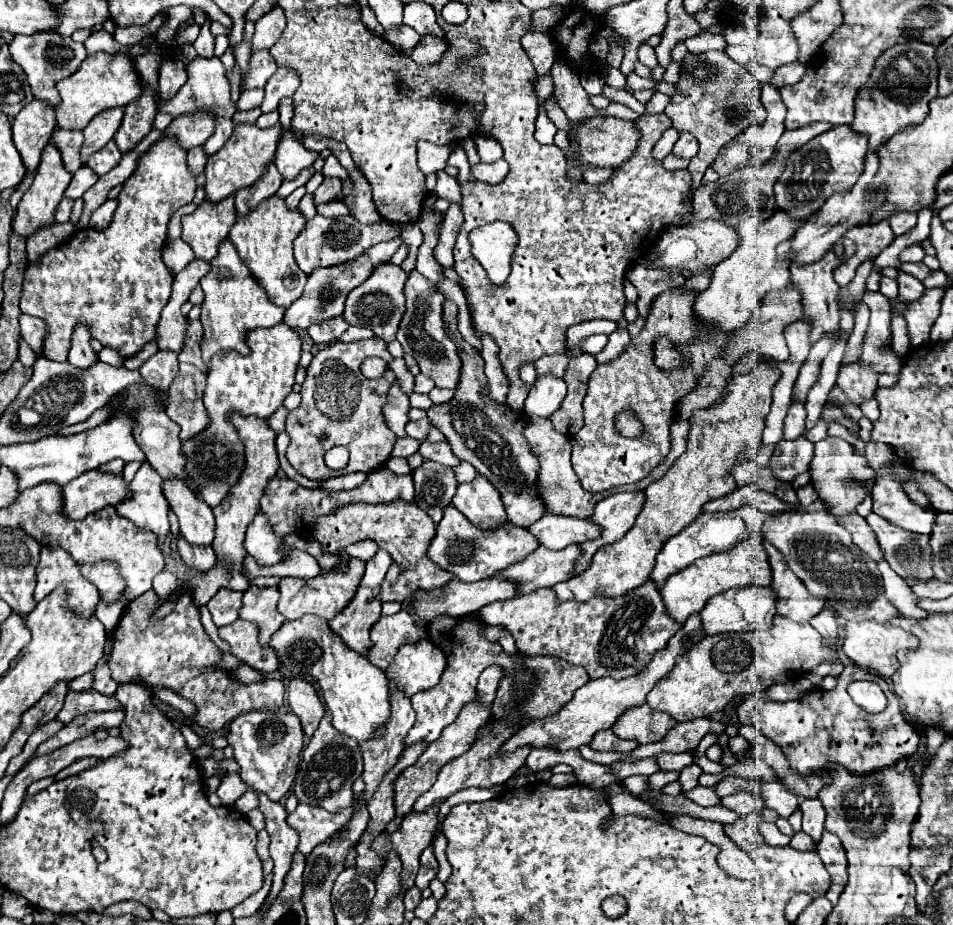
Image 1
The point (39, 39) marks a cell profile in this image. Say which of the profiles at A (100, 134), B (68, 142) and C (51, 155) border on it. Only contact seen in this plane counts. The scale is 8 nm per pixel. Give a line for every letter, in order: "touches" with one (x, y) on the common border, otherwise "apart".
A: apart
B: apart
C: apart

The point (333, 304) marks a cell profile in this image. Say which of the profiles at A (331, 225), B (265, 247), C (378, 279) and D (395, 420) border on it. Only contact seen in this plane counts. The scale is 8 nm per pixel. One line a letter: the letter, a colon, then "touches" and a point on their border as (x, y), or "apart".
A: touches (352, 259)
B: touches (299, 296)
C: touches (361, 283)
D: apart

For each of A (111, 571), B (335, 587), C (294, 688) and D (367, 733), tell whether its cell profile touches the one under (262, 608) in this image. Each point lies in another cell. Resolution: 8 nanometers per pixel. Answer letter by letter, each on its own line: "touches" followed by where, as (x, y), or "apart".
A: apart
B: touches (277, 604)
C: apart
D: touches (274, 633)

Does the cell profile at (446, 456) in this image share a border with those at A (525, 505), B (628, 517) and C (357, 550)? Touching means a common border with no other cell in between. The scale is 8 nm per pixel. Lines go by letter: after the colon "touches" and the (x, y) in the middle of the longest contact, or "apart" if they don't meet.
A: touches (451, 449)
B: apart
C: apart

